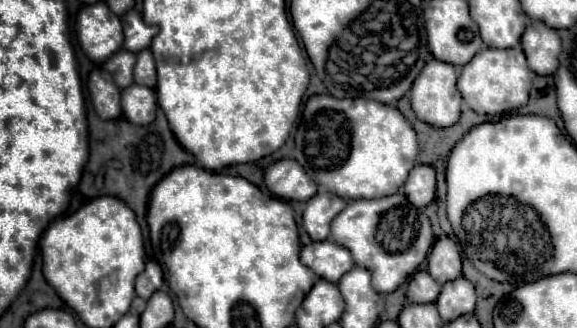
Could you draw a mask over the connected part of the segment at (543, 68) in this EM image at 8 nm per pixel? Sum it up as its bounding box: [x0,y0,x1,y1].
[521,22,561,76]

